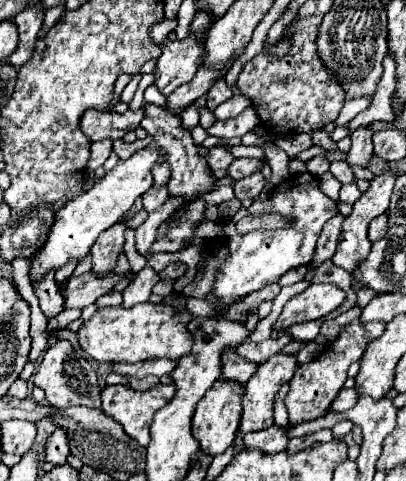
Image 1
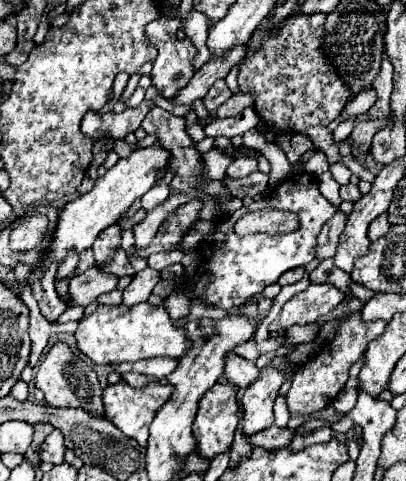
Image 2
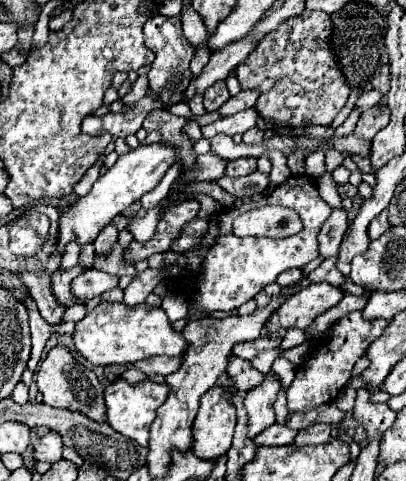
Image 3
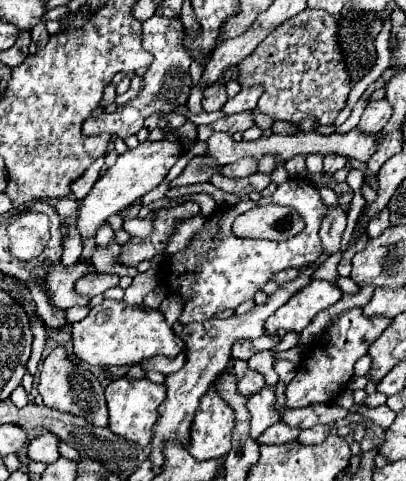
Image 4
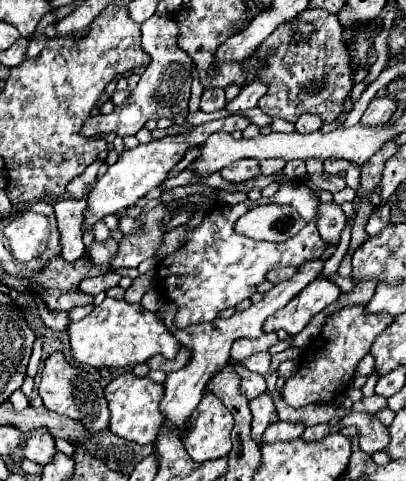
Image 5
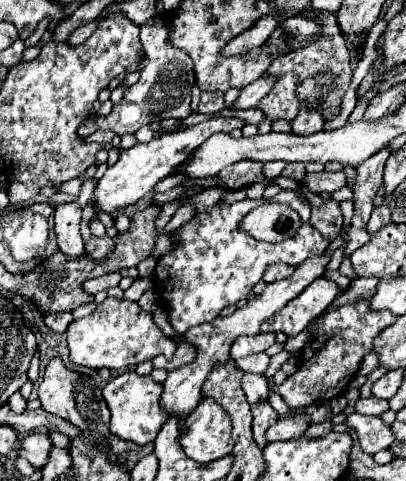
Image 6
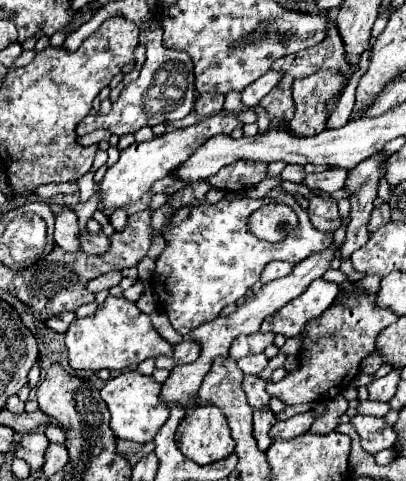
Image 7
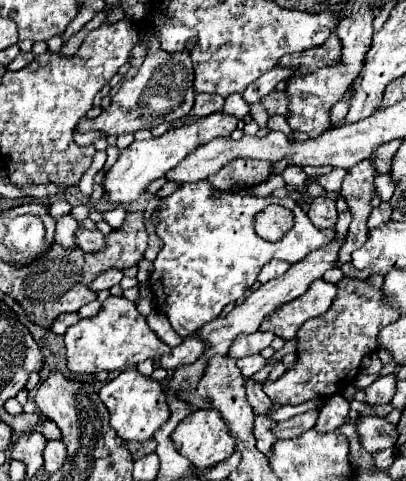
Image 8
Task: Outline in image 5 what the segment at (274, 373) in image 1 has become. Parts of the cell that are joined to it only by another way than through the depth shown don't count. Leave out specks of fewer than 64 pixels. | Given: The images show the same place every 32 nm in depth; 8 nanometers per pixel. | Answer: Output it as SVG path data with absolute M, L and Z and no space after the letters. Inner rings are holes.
M264 394L264 396L258 396L256 400L250 402L250 410L252 410L252 438L262 446L262 434L264 430L278 422L278 414L274 410L274 404L272 404L272 398L270 394Z

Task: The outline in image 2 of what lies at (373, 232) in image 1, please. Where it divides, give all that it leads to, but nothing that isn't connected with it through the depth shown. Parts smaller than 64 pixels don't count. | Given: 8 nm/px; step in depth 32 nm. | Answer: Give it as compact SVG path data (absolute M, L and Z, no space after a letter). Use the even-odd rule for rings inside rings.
M382 212L376 220L372 220L372 224L370 224L370 228L368 228L368 238L370 238L370 240L378 240L380 236L384 236L384 234L388 232L388 228L390 228L390 224L388 224L388 214Z

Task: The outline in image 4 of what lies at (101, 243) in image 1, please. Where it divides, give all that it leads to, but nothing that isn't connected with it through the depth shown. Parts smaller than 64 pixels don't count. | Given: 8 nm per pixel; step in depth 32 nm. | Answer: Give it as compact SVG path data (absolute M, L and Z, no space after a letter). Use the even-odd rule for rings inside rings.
M100 224L100 228L98 228L94 238L96 238L98 246L108 246L108 242L114 240L114 230L108 224Z

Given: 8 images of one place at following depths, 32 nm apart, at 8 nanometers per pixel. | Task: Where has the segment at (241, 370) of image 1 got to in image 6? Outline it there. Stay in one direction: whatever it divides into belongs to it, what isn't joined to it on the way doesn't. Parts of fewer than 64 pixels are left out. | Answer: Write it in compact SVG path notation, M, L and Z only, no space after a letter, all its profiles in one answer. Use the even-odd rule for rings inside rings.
M246 374L242 378L242 388L246 392L246 398L250 404L258 404L268 400L268 382L260 374Z

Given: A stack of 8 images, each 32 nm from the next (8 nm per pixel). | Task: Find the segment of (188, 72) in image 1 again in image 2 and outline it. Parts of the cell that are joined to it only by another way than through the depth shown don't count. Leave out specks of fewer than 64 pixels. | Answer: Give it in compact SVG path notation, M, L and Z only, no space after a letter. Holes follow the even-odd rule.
M158 16L156 20L146 24L146 38L148 44L154 46L158 50L158 56L154 60L154 68L150 72L152 78L152 86L158 90L160 96L164 96L166 100L174 100L174 96L188 84L188 80L194 76L194 68L192 68L192 58L196 54L196 48L192 46L192 42L188 38L177 38L176 33L180 27L180 19L178 17Z

